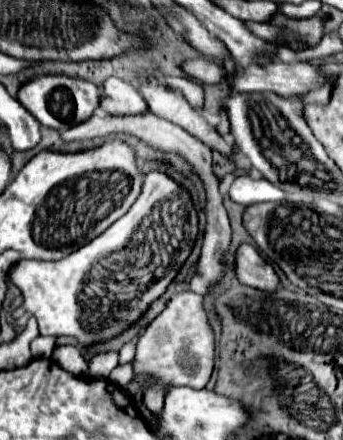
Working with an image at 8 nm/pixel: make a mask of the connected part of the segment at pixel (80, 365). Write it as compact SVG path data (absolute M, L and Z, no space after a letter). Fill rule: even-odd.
M72 345L56 346L52 352L52 359L65 371L79 378L87 378L88 364L82 352Z

